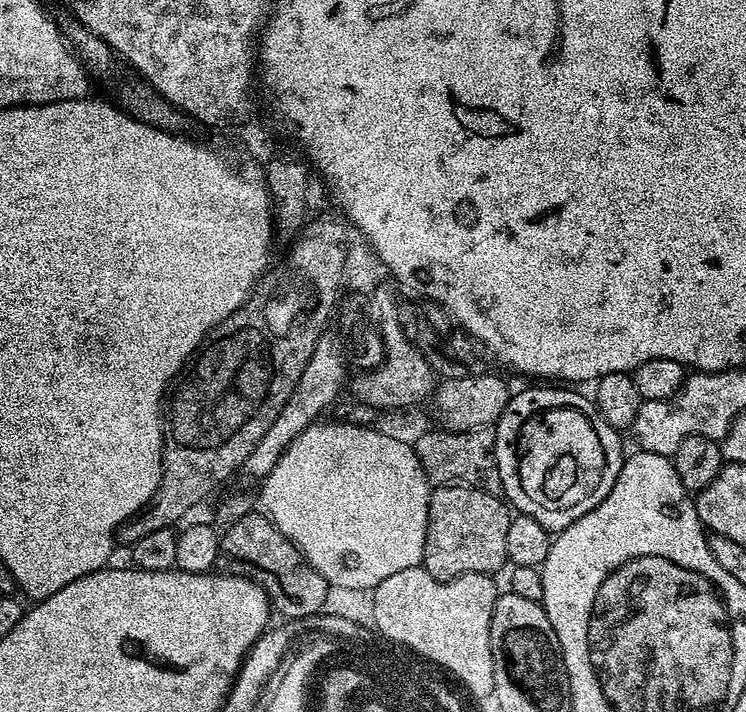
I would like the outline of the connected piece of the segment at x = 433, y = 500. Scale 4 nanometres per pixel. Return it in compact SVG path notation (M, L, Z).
M439 486L431 489L428 497L428 525L424 543L424 567L435 580L457 580L466 574L494 574L499 568L508 564L506 554L506 530L510 530L510 508L500 496L491 496L481 488L459 488Z

